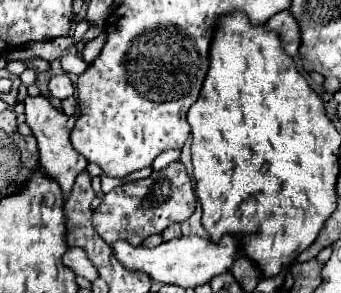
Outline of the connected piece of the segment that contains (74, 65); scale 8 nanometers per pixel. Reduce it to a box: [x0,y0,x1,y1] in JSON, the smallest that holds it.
[60,54,89,72]

